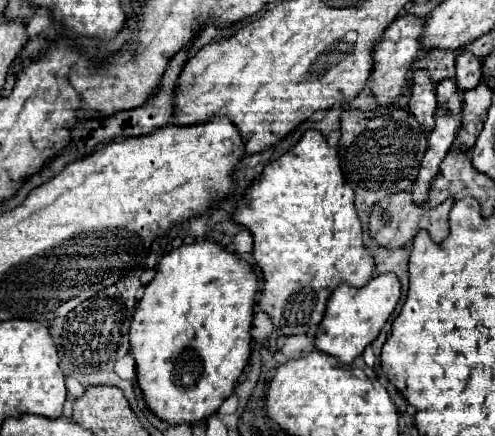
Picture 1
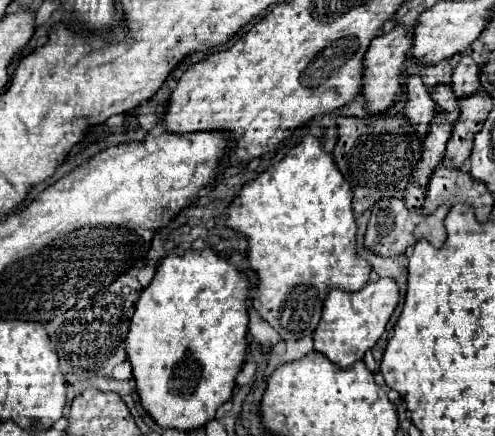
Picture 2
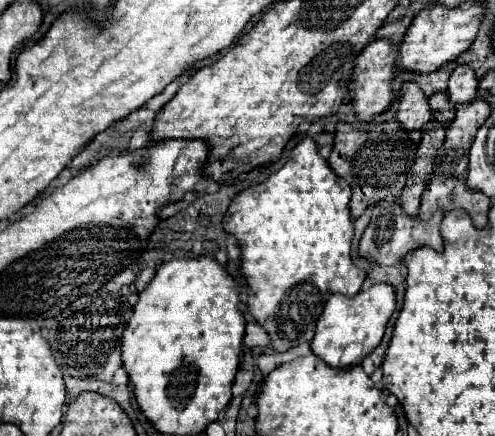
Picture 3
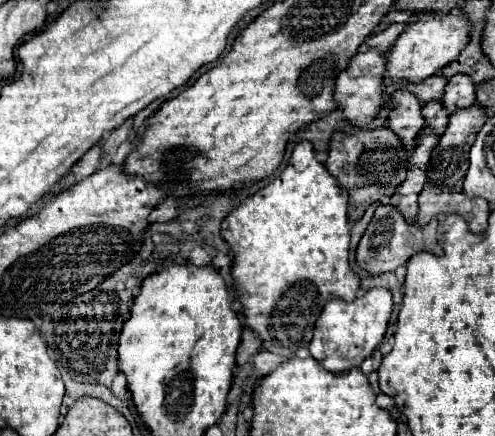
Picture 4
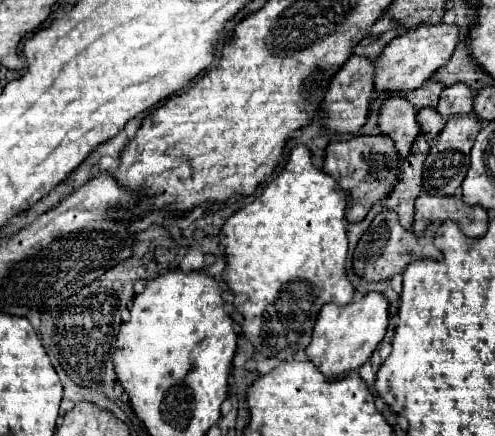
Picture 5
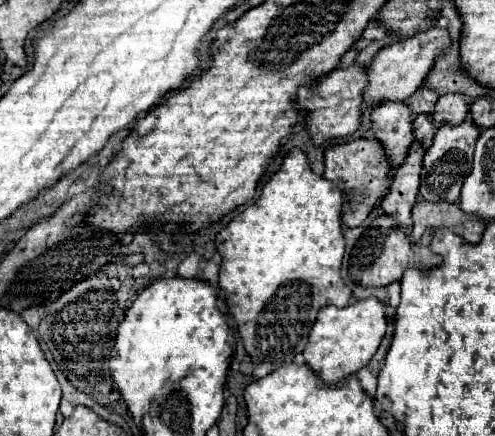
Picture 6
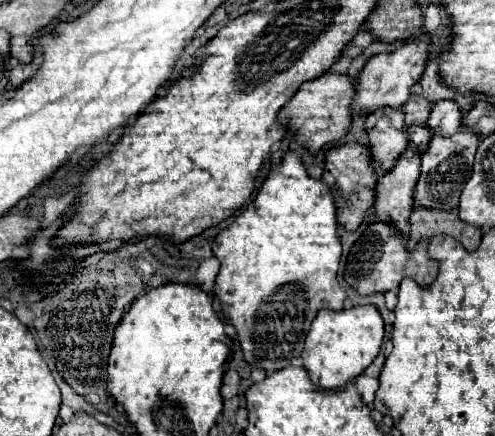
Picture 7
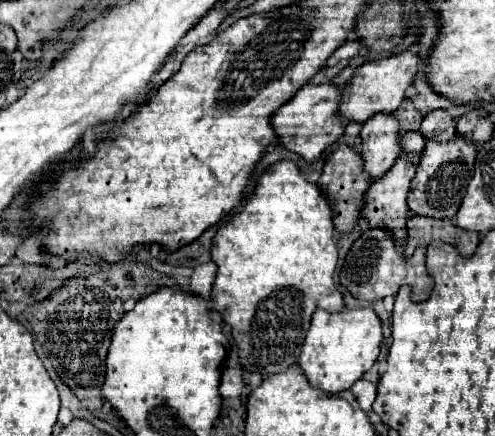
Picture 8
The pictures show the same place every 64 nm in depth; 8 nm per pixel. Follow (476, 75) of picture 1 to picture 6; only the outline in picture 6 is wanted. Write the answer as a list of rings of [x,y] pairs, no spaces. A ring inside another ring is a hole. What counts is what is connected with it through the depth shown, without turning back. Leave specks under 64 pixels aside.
[[[446,94],[446,96],[440,96],[438,102],[436,102],[436,108],[432,112],[432,122],[436,126],[442,126],[442,124],[460,124],[468,118],[468,104],[464,100],[464,96],[460,94]]]

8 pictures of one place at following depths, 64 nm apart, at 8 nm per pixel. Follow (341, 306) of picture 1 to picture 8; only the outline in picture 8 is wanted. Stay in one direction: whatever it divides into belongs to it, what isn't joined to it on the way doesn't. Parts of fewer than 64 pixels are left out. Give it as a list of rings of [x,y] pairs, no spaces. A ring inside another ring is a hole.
[[[358,308],[358,310],[342,310],[336,314],[316,310],[312,314],[312,324],[302,344],[298,364],[312,386],[328,394],[338,394],[348,390],[372,368],[372,364],[380,354],[380,342],[382,342],[382,324],[374,314],[374,310]]]

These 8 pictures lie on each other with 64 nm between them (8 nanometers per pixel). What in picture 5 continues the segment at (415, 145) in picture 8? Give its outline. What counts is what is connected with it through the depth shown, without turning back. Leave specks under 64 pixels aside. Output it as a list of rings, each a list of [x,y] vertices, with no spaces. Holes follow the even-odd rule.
[[[422,108],[418,112],[418,124],[420,124],[420,132],[432,144],[436,140],[436,136],[440,134],[440,130],[444,128],[444,118],[438,116],[434,108]]]

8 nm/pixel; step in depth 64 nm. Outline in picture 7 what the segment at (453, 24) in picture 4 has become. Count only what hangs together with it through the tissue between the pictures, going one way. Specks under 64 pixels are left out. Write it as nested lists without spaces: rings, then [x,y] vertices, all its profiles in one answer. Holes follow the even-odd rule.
[[[422,38],[418,42],[404,44],[396,48],[390,54],[378,54],[368,60],[368,64],[358,74],[360,88],[356,92],[356,104],[352,104],[354,114],[372,114],[380,108],[400,108],[408,96],[410,88],[420,80],[424,64],[428,56],[428,38]]]

